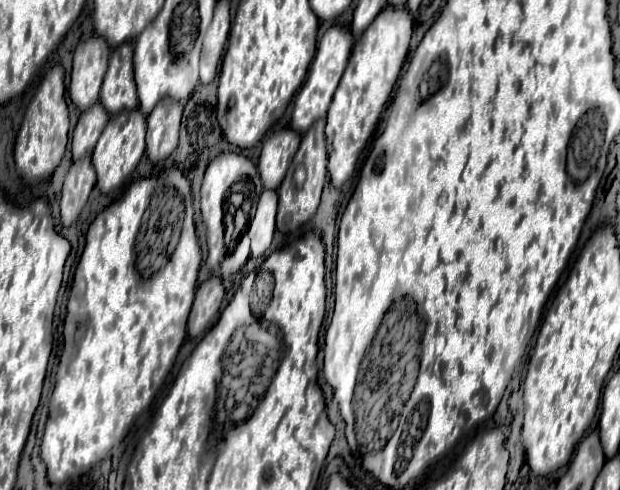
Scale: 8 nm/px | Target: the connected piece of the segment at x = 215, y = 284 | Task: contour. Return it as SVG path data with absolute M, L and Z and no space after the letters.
M215 274L197 288L195 302L193 302L193 308L189 314L189 322L187 322L189 336L201 338L215 324L223 296L225 296L223 278L215 276Z

